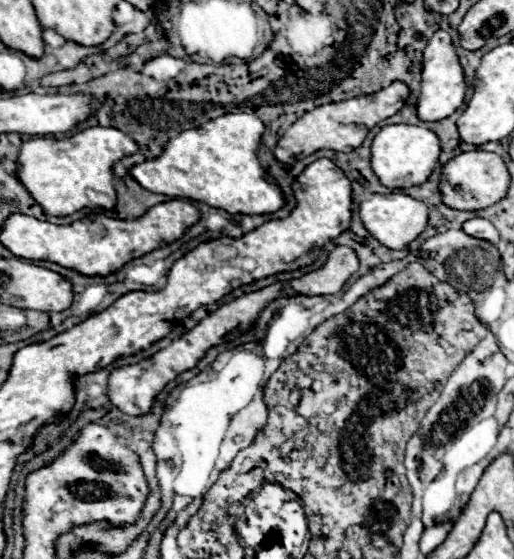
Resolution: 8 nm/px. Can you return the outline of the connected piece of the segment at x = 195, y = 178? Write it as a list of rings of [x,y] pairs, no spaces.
[[[226,113],[196,129],[182,131],[164,145],[160,157],[134,165],[128,169],[128,175],[152,193],[200,201],[228,213],[274,213],[284,205],[284,197],[276,181],[270,183],[258,163],[256,151],[262,133],[264,123],[256,115]]]

